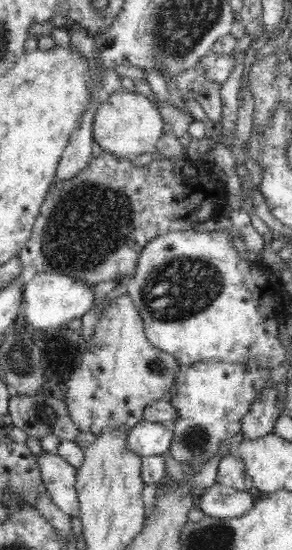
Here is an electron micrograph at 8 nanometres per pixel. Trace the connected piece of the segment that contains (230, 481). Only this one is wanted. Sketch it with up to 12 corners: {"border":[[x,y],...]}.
{"border":[[236,451],[220,460],[216,483],[238,491],[254,489]]}

